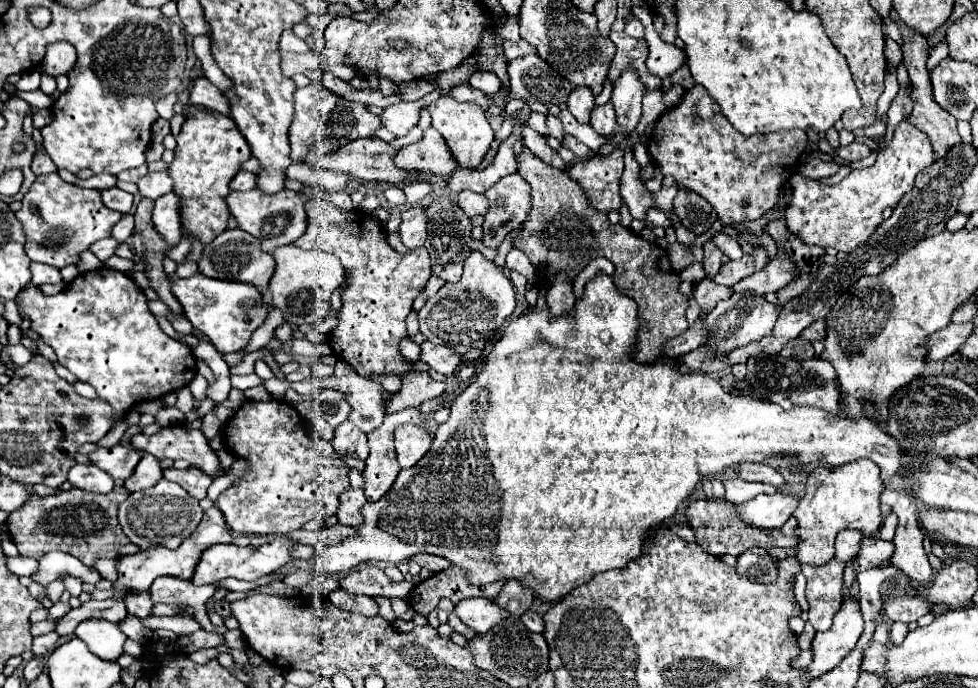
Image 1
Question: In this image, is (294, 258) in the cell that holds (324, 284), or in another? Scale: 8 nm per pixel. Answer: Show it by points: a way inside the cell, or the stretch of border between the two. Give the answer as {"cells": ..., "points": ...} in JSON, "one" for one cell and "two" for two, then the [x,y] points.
{"cells":"one","points":[[314,266]]}

